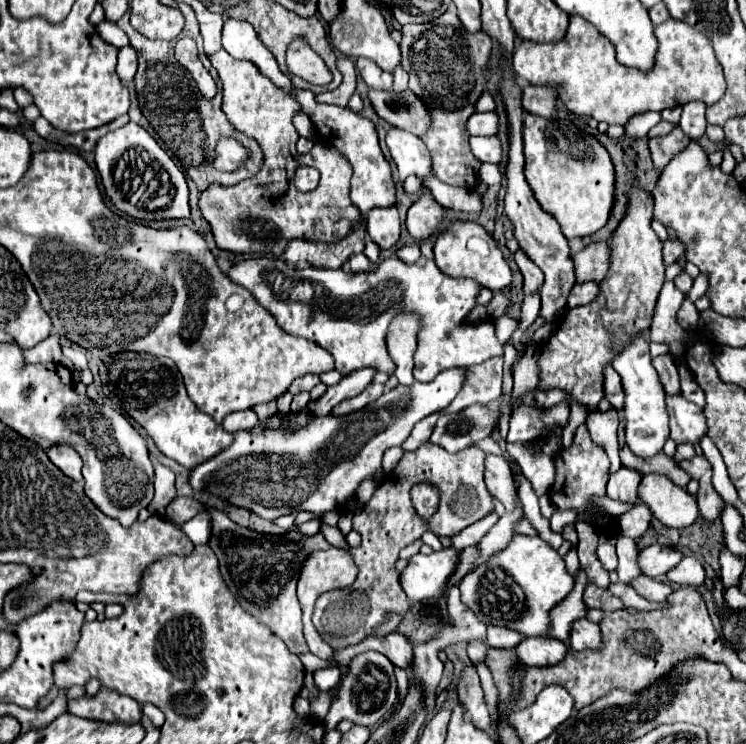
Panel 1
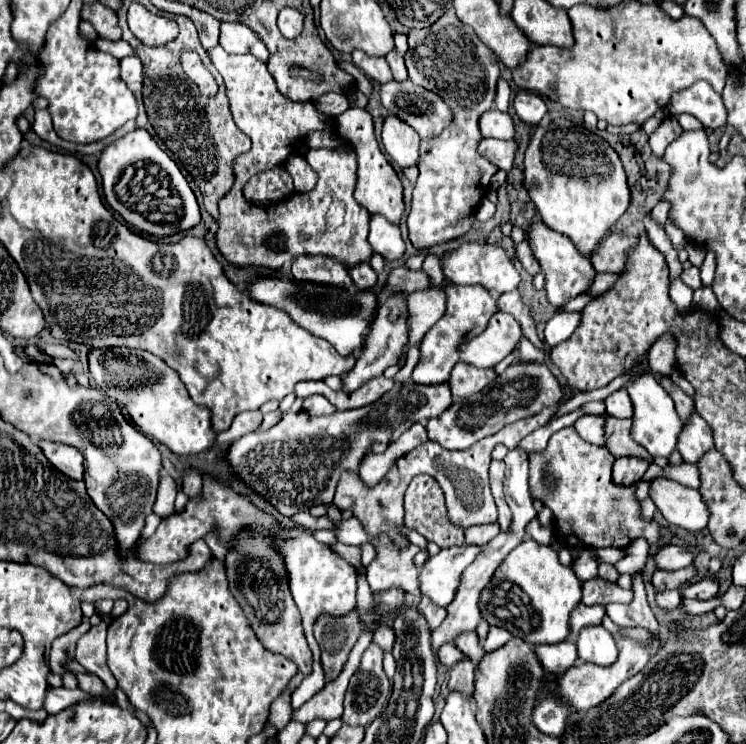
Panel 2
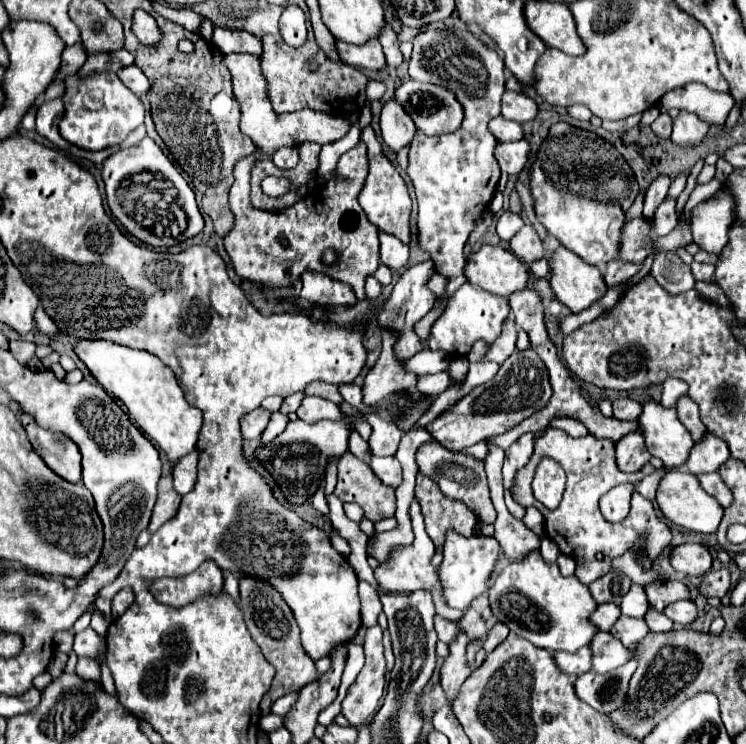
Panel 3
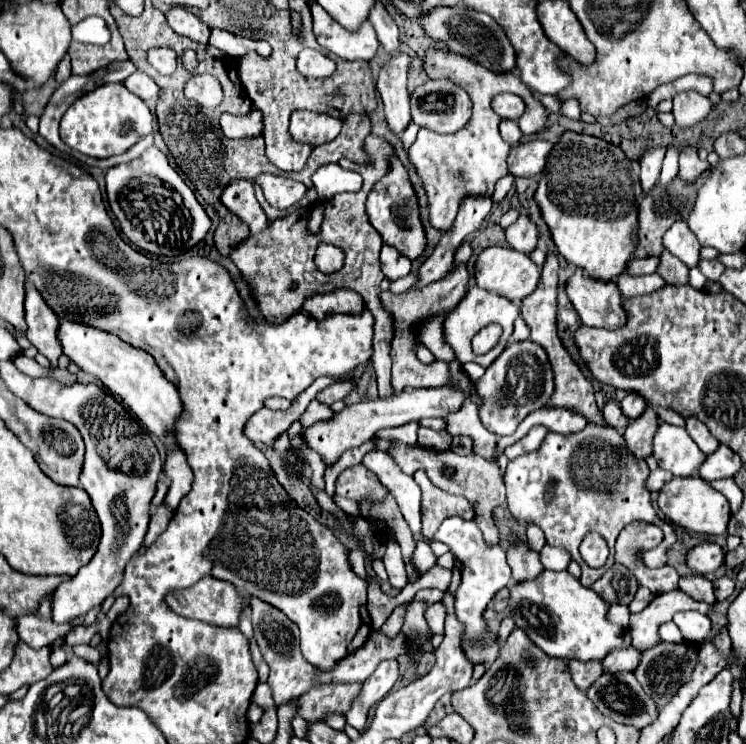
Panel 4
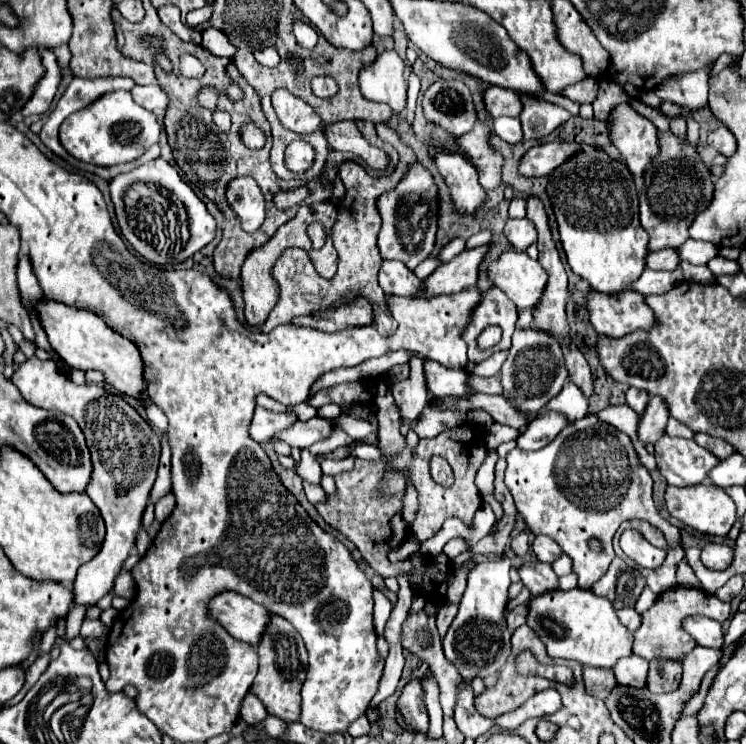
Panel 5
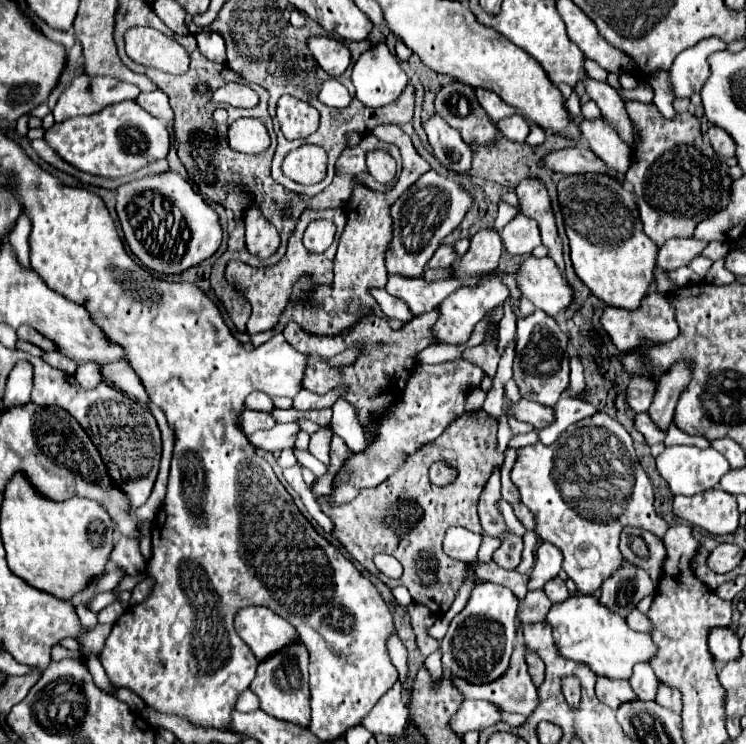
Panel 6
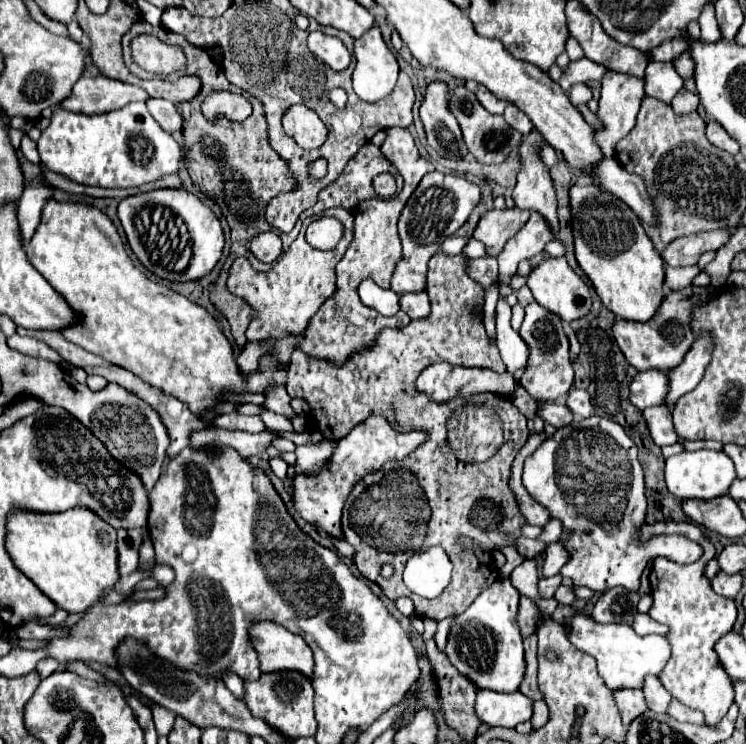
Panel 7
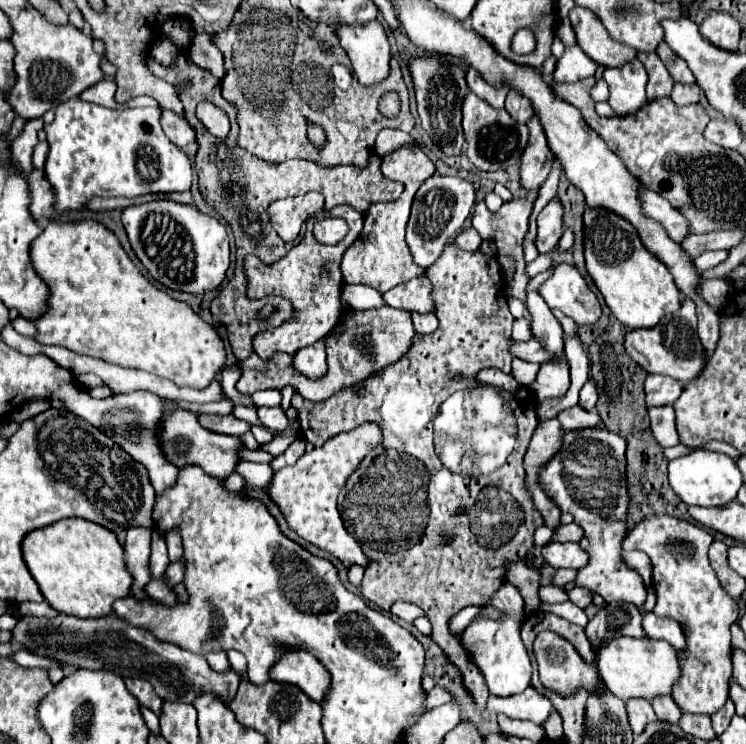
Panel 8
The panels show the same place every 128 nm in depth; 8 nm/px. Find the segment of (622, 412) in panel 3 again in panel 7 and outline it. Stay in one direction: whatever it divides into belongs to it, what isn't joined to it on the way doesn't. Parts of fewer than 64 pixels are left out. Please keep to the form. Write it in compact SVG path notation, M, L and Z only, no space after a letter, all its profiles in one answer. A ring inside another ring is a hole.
M660 370L640 372L630 384L630 402L638 410L644 410L648 406L660 406L664 404L668 392L670 392L668 374L662 374Z

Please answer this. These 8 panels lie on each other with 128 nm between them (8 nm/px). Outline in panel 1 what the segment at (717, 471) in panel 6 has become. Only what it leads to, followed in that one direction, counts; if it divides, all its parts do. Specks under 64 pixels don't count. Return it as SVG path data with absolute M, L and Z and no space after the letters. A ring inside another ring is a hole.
M638 336L630 346L626 346L626 350L620 356L616 356L612 366L620 374L622 386L624 386L624 392L626 392L626 406L624 406L626 444L640 458L656 456L662 450L664 442L668 440L670 428L668 428L666 394L664 394L664 388L660 384L658 372L652 366L646 338Z

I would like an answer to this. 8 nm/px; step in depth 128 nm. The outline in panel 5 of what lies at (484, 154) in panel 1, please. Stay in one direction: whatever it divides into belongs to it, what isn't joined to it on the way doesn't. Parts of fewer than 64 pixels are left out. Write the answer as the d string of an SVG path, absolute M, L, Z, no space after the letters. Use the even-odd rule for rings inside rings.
M548 142L538 144L526 152L526 158L520 162L522 174L530 176L548 176L554 172L566 158L580 152L578 144L566 144L566 142Z

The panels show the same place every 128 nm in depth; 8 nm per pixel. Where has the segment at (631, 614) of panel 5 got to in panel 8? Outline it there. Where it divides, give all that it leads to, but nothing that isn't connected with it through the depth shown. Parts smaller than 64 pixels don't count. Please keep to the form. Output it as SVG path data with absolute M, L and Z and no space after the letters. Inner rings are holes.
M646 612L642 626L646 634L654 640L666 640L670 646L674 646L678 652L686 650L686 636L682 632L682 626L672 618L658 618L654 612Z

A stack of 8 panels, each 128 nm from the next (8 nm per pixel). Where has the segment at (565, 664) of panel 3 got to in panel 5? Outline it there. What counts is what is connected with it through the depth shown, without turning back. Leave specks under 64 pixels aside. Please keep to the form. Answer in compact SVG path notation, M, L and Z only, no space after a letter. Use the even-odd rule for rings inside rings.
M584 668L584 686L586 686L586 692L592 694L592 696L606 696L610 690L614 690L618 686L616 682L616 676L612 670L590 670Z

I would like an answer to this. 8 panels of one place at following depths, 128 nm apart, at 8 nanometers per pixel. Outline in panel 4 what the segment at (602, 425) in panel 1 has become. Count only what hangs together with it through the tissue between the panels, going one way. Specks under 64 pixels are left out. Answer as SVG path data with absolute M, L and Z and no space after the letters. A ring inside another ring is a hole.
M544 406L544 408L538 408L534 414L528 414L528 416L520 422L520 426L518 426L518 430L516 430L514 434L498 438L494 458L498 458L506 446L518 442L518 438L524 438L524 436L528 434L528 430L530 430L532 426L538 426L538 424L550 426L552 432L574 434L574 432L582 430L582 426L586 426L588 420L586 420L582 414L578 414L578 412L570 410L570 408L546 408L546 406Z

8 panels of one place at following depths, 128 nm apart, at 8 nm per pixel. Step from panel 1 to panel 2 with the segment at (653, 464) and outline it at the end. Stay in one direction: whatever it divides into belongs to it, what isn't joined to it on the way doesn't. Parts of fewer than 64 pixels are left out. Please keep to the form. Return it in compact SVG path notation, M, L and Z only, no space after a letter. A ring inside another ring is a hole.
M606 414L606 426L604 426L604 436L606 436L606 448L618 458L618 454L636 454L646 458L648 462L652 462L650 454L646 454L646 450L642 450L640 444L636 444L630 438L630 428L632 428L632 419L612 418Z

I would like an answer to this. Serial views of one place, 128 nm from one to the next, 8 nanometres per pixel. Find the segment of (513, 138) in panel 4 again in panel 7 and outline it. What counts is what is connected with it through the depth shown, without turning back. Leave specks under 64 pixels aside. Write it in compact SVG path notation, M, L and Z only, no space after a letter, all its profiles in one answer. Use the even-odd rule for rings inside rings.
M508 104L508 106L506 106L504 118L506 118L506 122L510 122L510 126L514 126L514 130L522 132L524 136L526 136L526 134L530 134L530 132L532 132L532 128L534 128L532 120L530 120L530 118L520 110L520 108L516 108L514 104Z

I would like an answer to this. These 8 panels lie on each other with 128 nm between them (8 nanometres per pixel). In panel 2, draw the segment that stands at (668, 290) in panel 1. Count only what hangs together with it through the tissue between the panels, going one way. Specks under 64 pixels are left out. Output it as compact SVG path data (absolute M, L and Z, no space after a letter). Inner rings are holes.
M646 214L644 228L646 228L646 236L652 242L652 246L666 258L666 264L670 268L670 276L678 276L682 272L682 264L678 260L678 250L672 246L666 230L652 218L652 214ZM664 336L648 352L648 366L654 374L670 376L674 370L674 340Z

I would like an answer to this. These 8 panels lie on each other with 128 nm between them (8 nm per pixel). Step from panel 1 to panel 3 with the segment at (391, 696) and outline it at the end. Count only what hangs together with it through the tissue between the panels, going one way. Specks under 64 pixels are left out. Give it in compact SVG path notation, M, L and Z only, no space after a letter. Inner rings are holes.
M368 628L364 638L366 664L358 674L356 682L348 688L346 698L342 700L342 714L352 726L362 726L370 720L372 712L378 708L378 702L386 686L386 660L382 650L382 628Z

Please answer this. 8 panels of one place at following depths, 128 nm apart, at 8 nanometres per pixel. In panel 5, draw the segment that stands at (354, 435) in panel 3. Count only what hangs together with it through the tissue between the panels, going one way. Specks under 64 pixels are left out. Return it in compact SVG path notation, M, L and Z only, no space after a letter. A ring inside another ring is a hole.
M296 404L296 406L288 406L298 418L302 418L302 420L308 420L308 418L312 418L312 416L316 416L316 408L312 408L312 406L308 406L308 404Z

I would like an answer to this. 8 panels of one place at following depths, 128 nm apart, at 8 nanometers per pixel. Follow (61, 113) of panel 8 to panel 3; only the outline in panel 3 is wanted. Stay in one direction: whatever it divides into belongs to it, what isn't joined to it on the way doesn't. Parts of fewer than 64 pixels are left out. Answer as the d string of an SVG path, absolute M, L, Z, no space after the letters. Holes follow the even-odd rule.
M102 72L90 78L70 78L64 92L66 112L60 120L60 134L82 150L104 150L118 146L140 124L144 124L144 104L128 90L114 72Z

